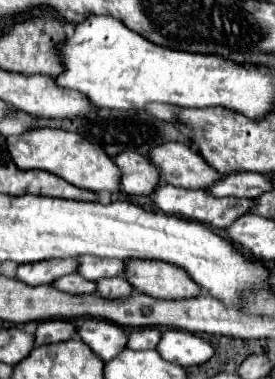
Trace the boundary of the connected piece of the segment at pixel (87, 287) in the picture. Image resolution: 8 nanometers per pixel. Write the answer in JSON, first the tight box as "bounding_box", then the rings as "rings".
{"bounding_box":[52,274,96,294],"rings":[[[80,274],[62,276],[52,286],[58,288],[60,292],[66,292],[66,294],[96,294],[96,284],[90,280],[84,280]]]}

